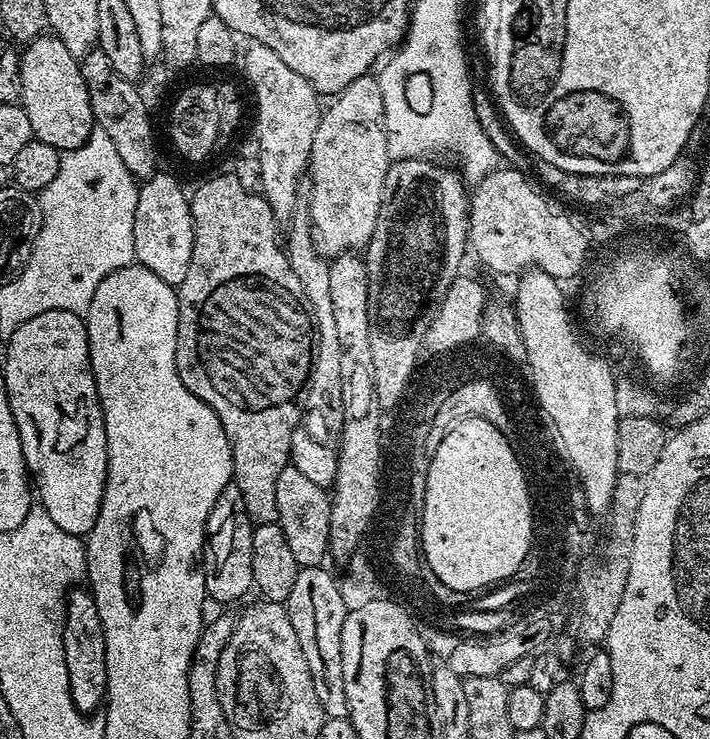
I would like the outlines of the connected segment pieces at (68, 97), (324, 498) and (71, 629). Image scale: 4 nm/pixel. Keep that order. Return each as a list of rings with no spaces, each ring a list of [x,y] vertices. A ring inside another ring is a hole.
[[[41,34],[27,41],[20,52],[20,95],[19,103],[24,105],[26,114],[30,117],[30,130],[33,137],[42,142],[50,142],[50,146],[61,150],[77,148],[88,140],[94,121],[90,94],[86,90],[86,82],[82,78],[80,60],[62,42],[51,34]]]
[[[289,462],[278,482],[274,486],[274,495],[278,501],[278,518],[282,534],[286,534],[286,543],[294,553],[294,562],[301,568],[319,568],[329,559],[328,543],[330,542],[330,506],[332,498],[329,489],[318,486],[306,478]]]
[[[76,588],[69,593],[64,615],[63,638],[70,696],[74,698],[74,706],[85,714],[95,713],[95,708],[99,709],[105,703],[108,691],[106,638],[105,631],[102,630],[101,618],[98,616],[97,604],[87,589]]]

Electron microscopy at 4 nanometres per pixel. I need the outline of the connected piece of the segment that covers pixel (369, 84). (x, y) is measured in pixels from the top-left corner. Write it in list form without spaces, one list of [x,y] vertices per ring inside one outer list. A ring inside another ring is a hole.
[[[369,74],[359,76],[350,86],[346,86],[335,97],[332,105],[325,107],[320,114],[318,130],[314,134],[314,146],[308,159],[312,193],[308,196],[306,211],[312,222],[312,237],[318,254],[325,258],[335,258],[360,250],[372,237],[378,222],[378,210],[382,202],[382,186],[388,173],[390,157],[386,146],[384,111],[382,110],[382,90],[379,79]]]

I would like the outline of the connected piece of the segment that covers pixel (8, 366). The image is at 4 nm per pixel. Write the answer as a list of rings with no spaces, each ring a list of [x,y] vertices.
[[[46,310],[46,314],[38,314],[34,318],[30,318],[30,322],[22,322],[22,326],[18,326],[18,330],[14,330],[14,334],[7,337],[6,344],[8,344],[8,349],[4,352],[2,379],[6,382],[6,390],[10,398],[10,410],[14,414],[14,422],[18,426],[18,434],[22,442],[22,454],[28,467],[31,483],[34,485],[35,495],[46,510],[46,514],[50,514],[50,518],[54,518],[54,523],[61,530],[66,530],[66,534],[74,534],[81,538],[87,537],[88,532],[94,526],[94,522],[98,522],[98,514],[102,506],[102,494],[108,477],[108,443],[104,429],[104,415],[100,409],[100,399],[96,389],[96,379],[92,373],[88,326],[85,317],[79,312],[71,312],[70,310]]]

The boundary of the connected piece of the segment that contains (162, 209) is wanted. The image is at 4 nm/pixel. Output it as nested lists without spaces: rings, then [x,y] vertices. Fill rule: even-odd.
[[[158,170],[149,180],[139,185],[138,206],[134,210],[134,254],[135,263],[146,270],[158,274],[162,282],[178,286],[182,278],[186,278],[186,270],[190,270],[190,254],[194,254],[194,218],[189,193],[164,170]]]

